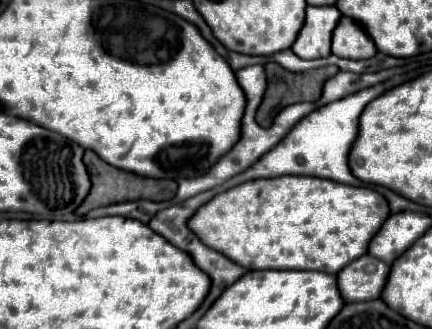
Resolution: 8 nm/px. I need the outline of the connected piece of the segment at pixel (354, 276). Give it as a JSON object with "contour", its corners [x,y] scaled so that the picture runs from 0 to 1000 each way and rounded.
{"contour":[[[838,775],[824,793],[806,799],[778,842],[787,866],[787,897],[801,915],[856,915],[880,903],[903,805],[875,793],[861,775]]]}

